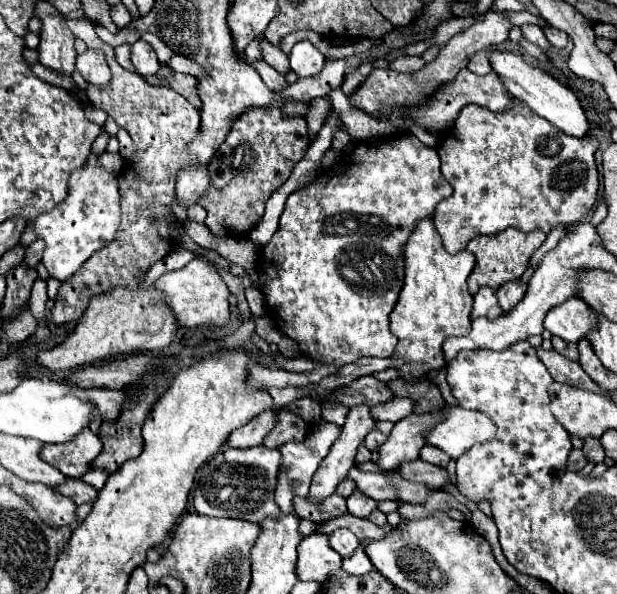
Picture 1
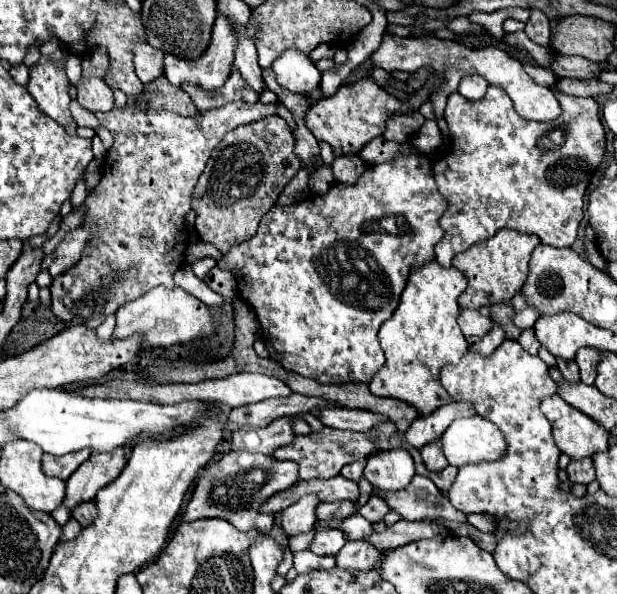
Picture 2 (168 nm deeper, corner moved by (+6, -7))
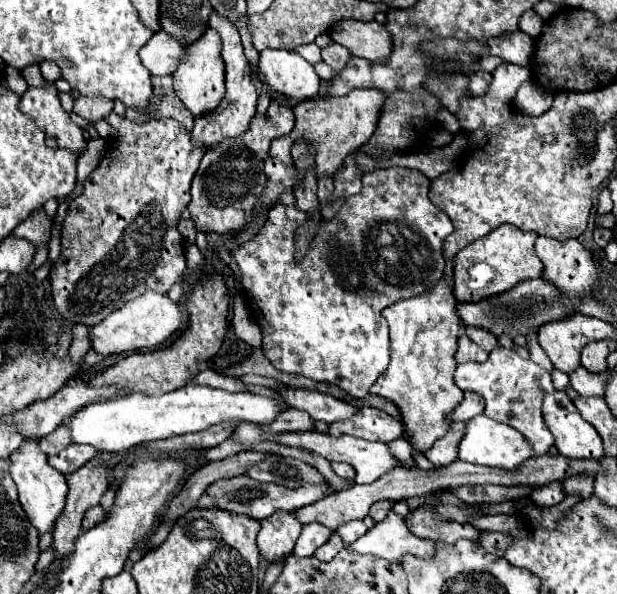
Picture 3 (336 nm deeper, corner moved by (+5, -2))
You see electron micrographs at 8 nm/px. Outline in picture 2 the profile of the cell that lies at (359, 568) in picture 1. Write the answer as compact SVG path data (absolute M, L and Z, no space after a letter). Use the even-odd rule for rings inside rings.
M346 541L346 545L336 555L336 567L368 571L380 563L382 551L372 547L366 541Z

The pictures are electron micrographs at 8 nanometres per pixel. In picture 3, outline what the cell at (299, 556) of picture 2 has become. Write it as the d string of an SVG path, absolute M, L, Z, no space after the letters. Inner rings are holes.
M333 532L331 538L329 538L329 540L315 552L315 556L317 556L319 560L323 560L323 562L329 562L341 548L343 548L343 540L339 538L337 532Z

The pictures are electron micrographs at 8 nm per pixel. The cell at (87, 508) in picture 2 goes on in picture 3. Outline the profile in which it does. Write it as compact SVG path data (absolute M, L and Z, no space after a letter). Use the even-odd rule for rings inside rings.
M93 506L93 508L89 508L89 510L85 512L85 518L83 518L83 530L89 530L89 528L97 526L99 522L105 520L105 516L107 516L107 514L103 512L101 506Z

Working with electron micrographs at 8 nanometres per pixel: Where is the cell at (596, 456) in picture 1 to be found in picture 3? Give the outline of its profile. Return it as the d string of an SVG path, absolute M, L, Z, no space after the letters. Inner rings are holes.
M579 474L579 476L573 476L573 478L567 478L563 482L563 492L567 496L579 496L579 498L591 498L593 496L593 478L585 476L585 474Z

